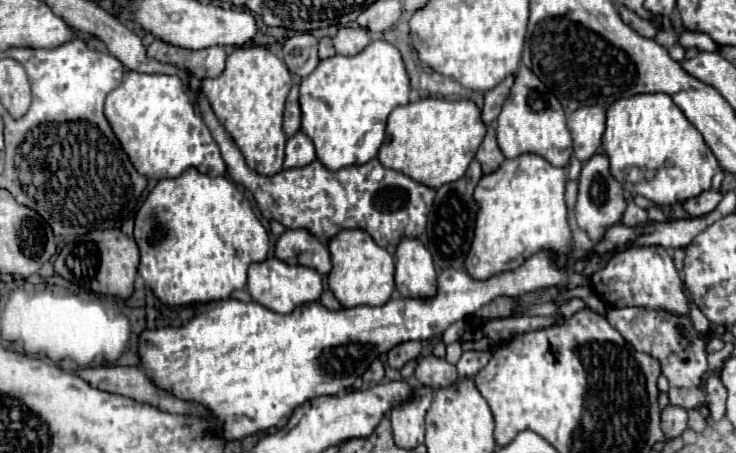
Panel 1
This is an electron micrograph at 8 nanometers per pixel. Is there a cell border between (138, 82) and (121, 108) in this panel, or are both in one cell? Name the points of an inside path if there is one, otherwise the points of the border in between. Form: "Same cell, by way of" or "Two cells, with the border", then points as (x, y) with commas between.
Same cell, by way of (128, 95)

